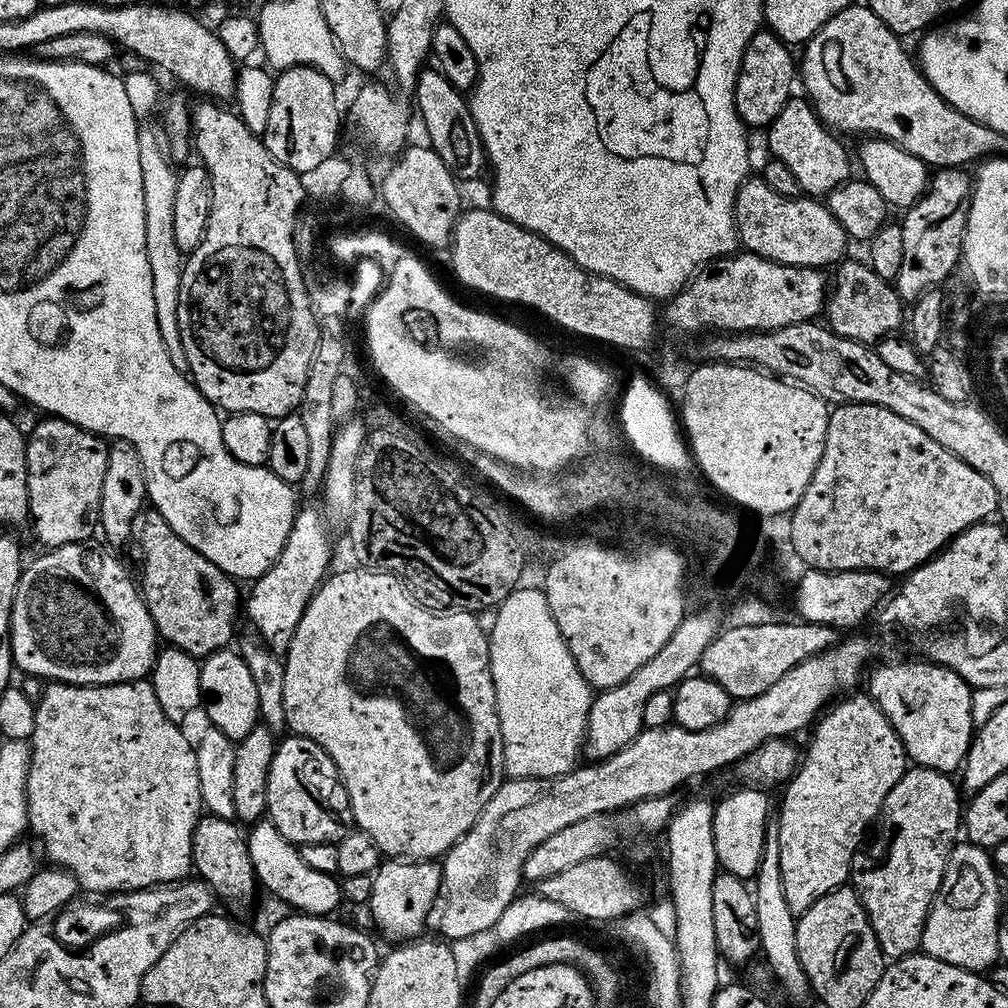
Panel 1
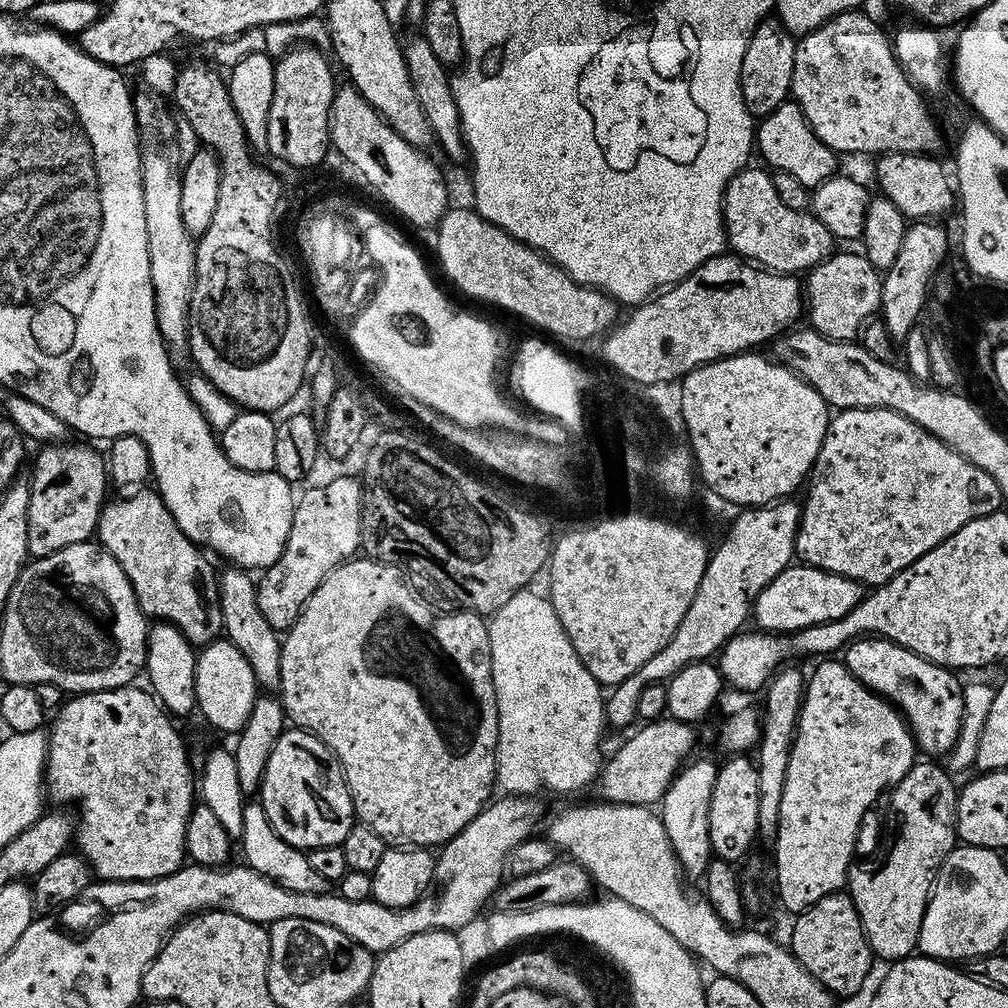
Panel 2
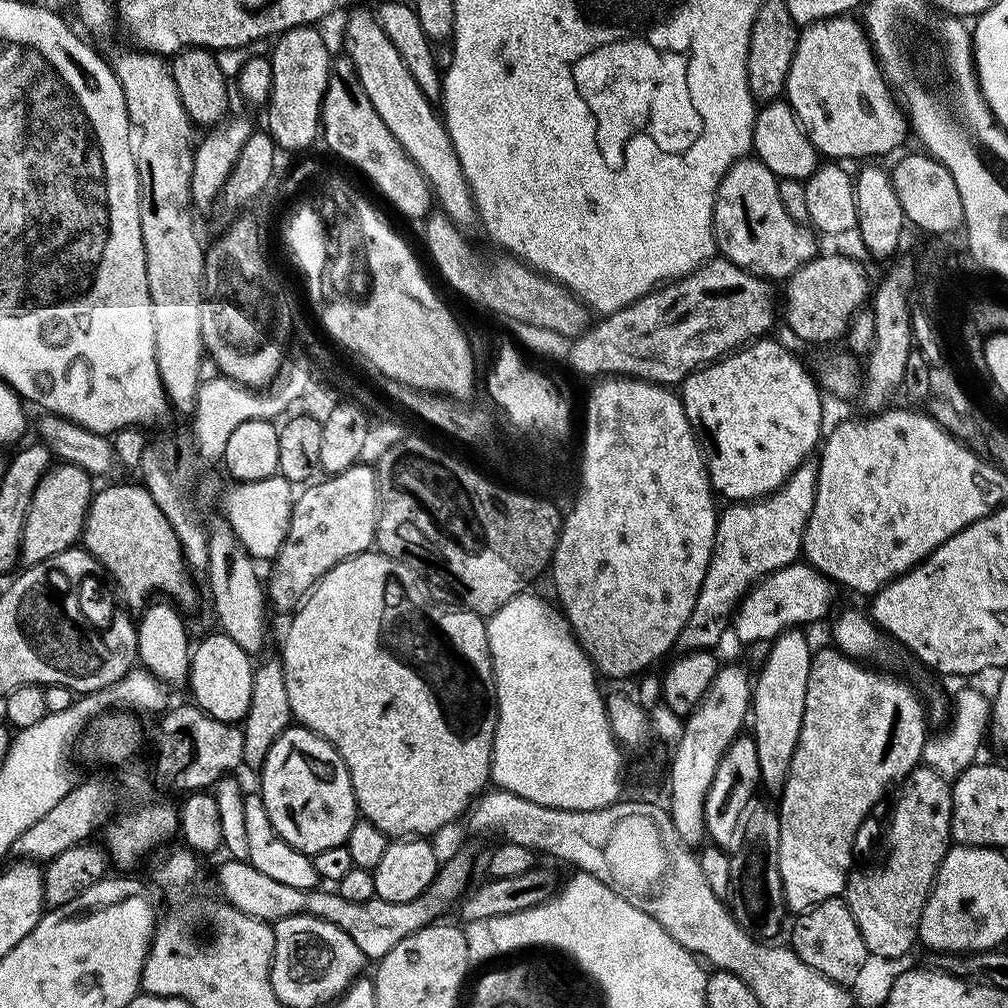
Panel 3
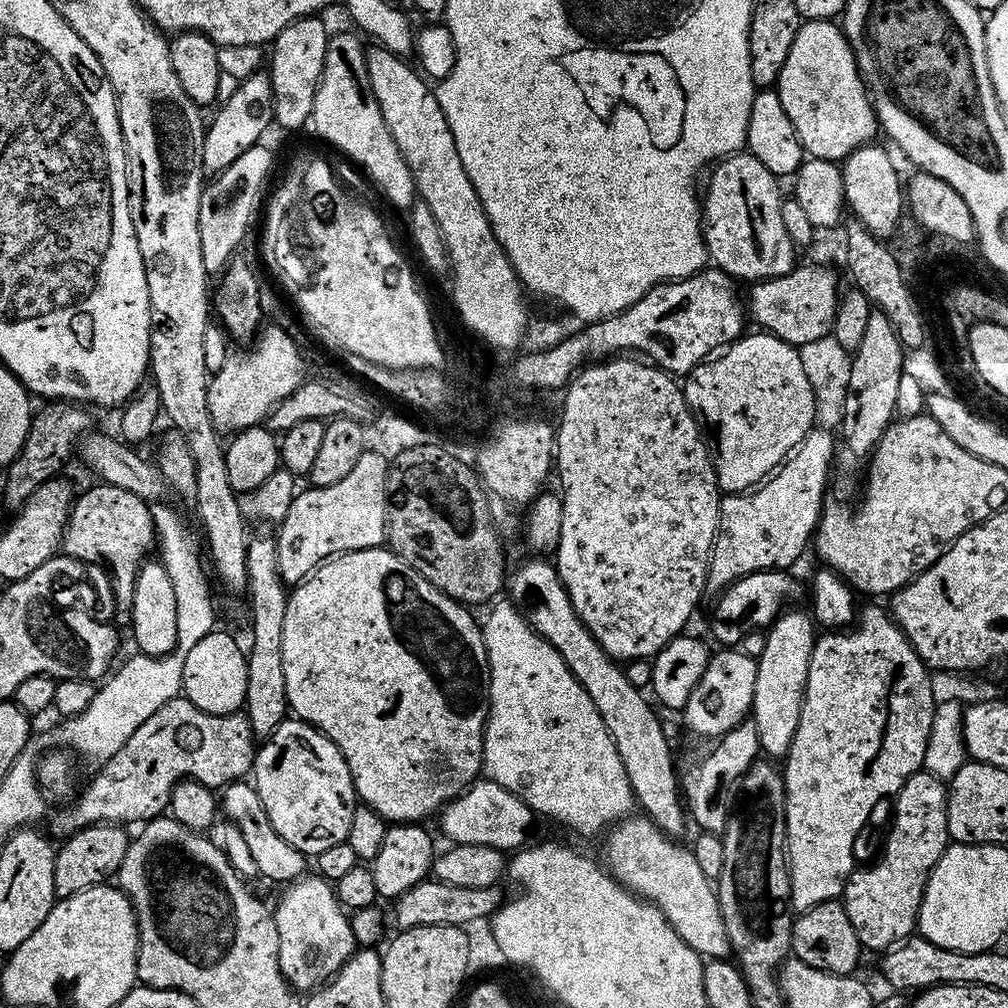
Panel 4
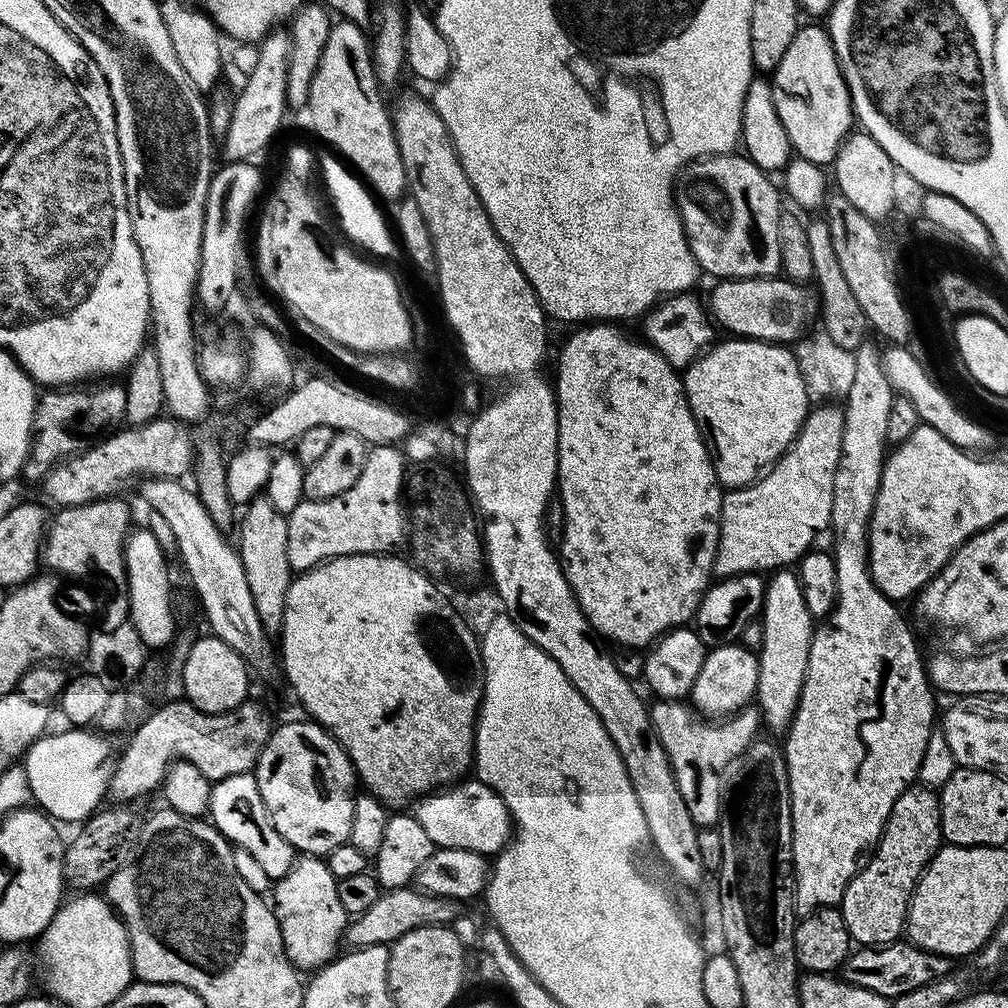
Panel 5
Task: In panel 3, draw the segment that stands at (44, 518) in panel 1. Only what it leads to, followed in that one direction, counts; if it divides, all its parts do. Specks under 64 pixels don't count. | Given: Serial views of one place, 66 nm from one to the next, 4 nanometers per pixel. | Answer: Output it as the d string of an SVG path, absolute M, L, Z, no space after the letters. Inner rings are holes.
M63 462L53 463L34 490L30 514L26 514L26 530L22 530L20 559L25 565L46 561L67 548L73 547L83 537L84 523L94 495L93 477L86 469Z

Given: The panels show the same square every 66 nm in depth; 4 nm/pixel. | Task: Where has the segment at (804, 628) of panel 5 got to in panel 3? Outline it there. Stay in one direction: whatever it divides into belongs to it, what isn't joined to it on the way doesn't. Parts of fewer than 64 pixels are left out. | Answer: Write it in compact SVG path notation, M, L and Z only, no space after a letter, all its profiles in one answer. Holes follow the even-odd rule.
M789 630L780 633L771 641L768 657L760 668L760 677L755 677L750 709L750 735L756 741L760 784L768 787L773 794L784 791L784 783L790 774L790 762L794 762L794 750L798 750L798 734L802 734L802 714L806 710L806 682L810 678L814 648L808 645L803 631Z

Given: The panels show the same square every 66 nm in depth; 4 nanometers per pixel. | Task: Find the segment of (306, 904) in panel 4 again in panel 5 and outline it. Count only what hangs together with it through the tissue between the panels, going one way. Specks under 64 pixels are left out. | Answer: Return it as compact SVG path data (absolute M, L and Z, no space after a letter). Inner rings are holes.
M307 854L297 859L291 872L275 881L276 893L270 896L270 900L280 923L288 960L297 970L319 970L338 955L336 947L340 940L342 944L350 917L342 910L342 902L338 902L336 882L323 859Z

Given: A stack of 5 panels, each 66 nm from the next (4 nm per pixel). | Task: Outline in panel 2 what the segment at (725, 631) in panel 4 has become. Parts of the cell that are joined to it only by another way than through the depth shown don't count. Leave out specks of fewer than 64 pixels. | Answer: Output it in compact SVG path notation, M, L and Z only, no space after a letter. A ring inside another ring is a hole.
M789 566L779 572L766 587L756 595L754 620L766 632L787 634L809 628L822 622L834 622L848 616L854 606L866 594L865 585L833 572L823 572L811 566Z

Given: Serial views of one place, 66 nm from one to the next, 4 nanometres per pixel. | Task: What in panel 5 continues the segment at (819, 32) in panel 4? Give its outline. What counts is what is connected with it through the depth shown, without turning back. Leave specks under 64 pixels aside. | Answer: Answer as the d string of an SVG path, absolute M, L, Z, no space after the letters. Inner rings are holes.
M805 23L794 34L794 42L786 49L782 62L778 62L775 72L771 73L770 83L774 110L778 110L778 118L782 118L782 126L786 126L786 134L792 143L792 151L797 157L808 159L810 163L828 166L835 161L840 147L844 145L854 128L854 111L850 90L844 81L836 51L827 31L816 24Z

